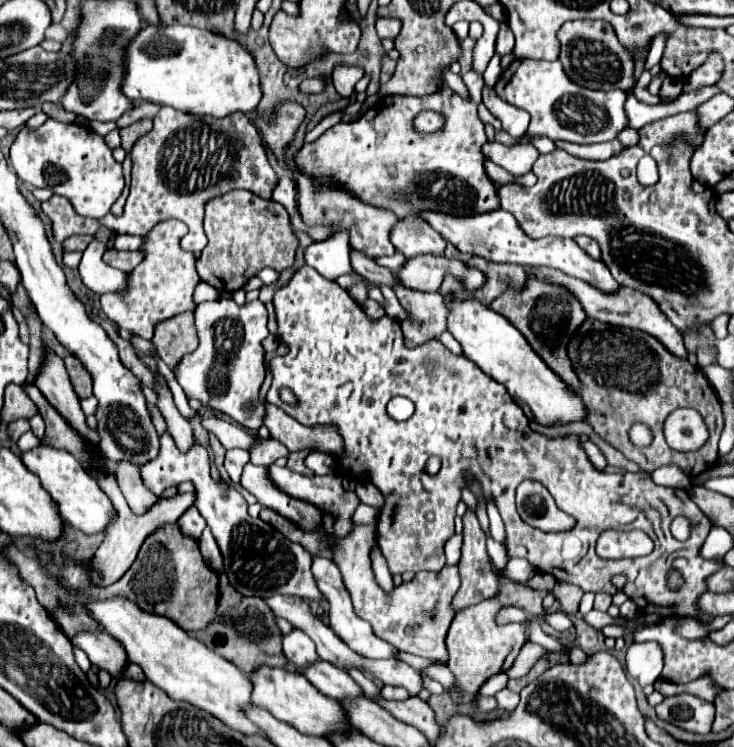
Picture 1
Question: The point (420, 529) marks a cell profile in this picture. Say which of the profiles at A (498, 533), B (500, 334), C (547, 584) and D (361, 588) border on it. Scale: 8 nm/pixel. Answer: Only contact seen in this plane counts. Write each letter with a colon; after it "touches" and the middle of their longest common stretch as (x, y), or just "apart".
A: touches (501, 518)
B: touches (498, 382)
C: touches (549, 574)
D: touches (431, 570)

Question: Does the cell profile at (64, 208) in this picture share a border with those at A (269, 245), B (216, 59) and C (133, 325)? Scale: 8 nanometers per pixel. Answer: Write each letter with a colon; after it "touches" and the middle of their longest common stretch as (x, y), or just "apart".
A: touches (220, 196)
B: touches (204, 114)
C: touches (181, 237)

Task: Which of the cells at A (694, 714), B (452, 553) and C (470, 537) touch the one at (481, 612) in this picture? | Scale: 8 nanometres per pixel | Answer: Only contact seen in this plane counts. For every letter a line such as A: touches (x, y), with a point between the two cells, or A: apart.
A: apart
B: apart
C: touches (475, 603)

